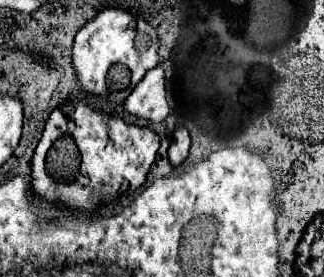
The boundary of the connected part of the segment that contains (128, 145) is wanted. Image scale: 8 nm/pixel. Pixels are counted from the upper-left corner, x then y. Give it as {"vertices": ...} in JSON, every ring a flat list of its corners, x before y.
{"vertices":[[68,101,66,105,50,113,42,139,34,151,32,173,30,173,32,191,34,195,44,197,46,201,56,203,60,207,70,207,74,211,94,211,102,203,114,201,122,191,132,193,134,189,138,189,146,181,146,175,156,159,158,147,160,147,160,137,154,131,128,125,122,119,100,113,86,103]]}

